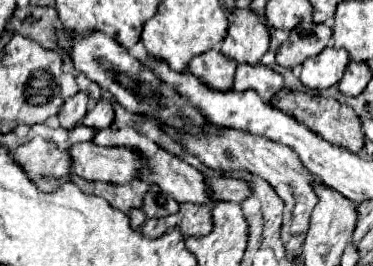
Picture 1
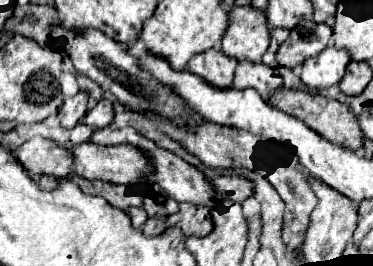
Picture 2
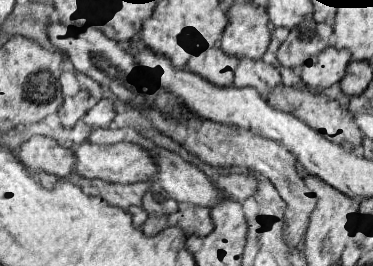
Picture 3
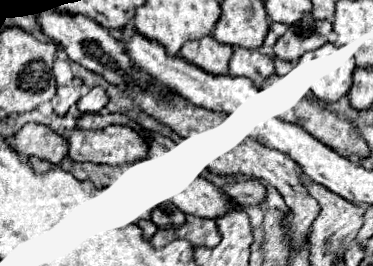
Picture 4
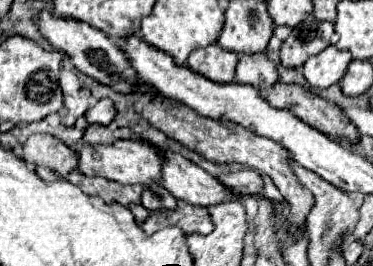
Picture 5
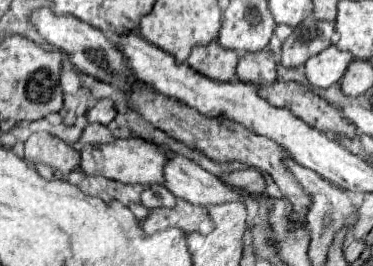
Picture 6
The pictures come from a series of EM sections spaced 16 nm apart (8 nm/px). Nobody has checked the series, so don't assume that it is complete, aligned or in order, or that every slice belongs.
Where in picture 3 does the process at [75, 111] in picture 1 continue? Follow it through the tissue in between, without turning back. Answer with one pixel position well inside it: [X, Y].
[74, 109]

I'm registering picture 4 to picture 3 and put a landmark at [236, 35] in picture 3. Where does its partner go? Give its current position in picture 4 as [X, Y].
[231, 27]

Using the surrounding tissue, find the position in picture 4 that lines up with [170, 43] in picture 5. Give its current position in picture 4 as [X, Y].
[163, 32]

